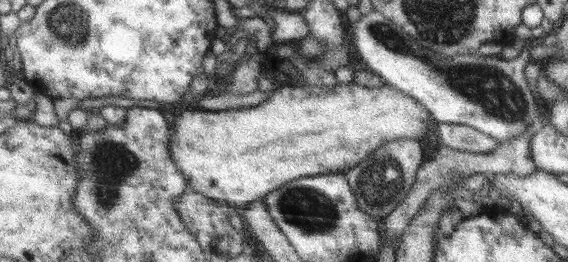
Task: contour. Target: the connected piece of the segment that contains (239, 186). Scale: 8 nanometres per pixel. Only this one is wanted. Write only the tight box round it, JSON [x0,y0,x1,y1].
[171,82,435,209]

